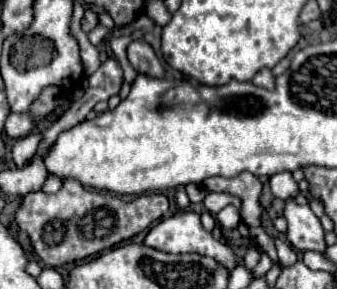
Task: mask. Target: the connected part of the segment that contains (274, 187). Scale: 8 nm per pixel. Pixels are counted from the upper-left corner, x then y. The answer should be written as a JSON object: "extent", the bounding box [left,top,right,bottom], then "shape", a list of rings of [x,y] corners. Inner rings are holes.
{"extent":[270,172,300,200],"shape":[[[278,172],[278,174],[270,176],[270,190],[280,200],[286,200],[286,198],[296,196],[300,192],[298,184],[294,182],[294,178],[292,178],[290,172]]]}

